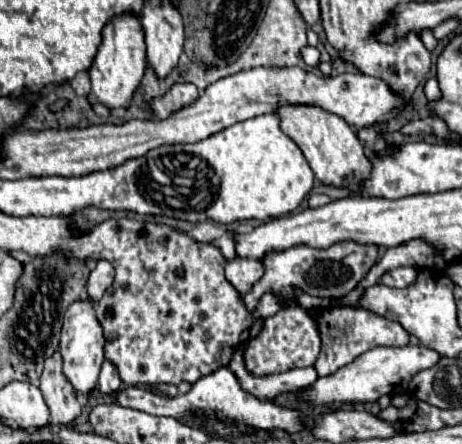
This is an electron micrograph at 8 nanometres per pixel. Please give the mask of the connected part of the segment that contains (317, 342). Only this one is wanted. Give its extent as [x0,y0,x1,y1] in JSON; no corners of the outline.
[243,303,321,377]

